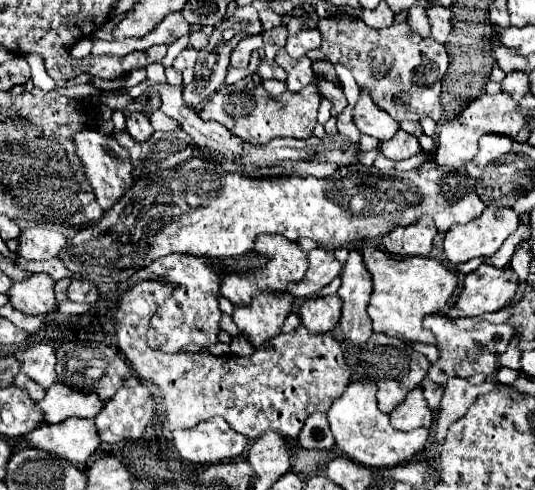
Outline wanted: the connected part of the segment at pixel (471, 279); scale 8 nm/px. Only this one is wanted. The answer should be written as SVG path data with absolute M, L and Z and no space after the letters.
M480 265L464 279L458 301L446 313L448 317L478 317L484 313L500 311L508 305L518 289L518 277L512 269L496 269Z

